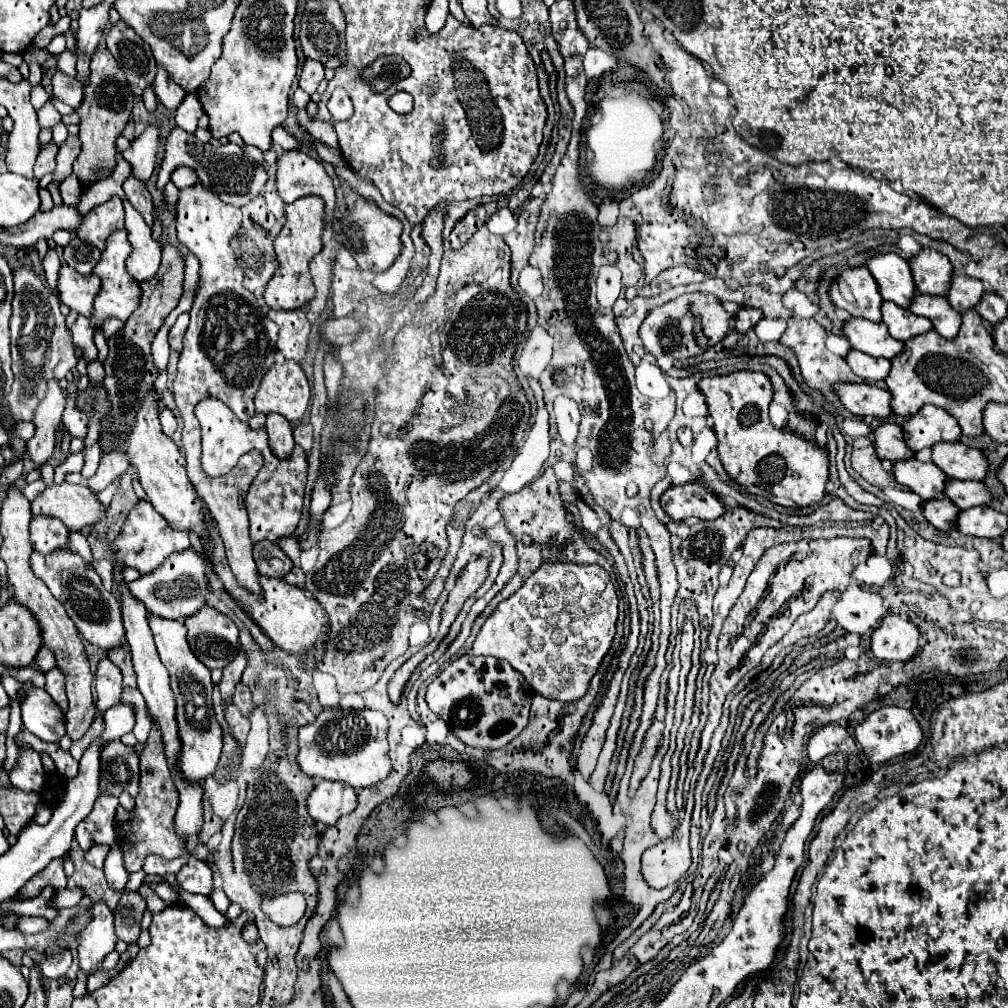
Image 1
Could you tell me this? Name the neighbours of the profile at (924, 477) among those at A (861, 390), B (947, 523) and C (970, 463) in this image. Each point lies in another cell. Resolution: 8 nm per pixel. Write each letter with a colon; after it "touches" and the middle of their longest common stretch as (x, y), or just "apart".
A: apart
B: touches (934, 499)
C: touches (940, 469)

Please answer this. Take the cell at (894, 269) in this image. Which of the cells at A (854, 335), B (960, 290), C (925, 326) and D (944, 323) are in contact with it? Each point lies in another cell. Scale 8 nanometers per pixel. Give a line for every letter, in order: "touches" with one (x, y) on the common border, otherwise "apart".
A: apart
B: apart
C: touches (897, 305)
D: touches (913, 300)

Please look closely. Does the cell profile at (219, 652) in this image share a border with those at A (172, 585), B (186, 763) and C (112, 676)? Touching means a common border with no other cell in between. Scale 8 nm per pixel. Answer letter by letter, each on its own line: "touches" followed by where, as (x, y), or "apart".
A: touches (194, 613)
B: touches (191, 648)
C: apart

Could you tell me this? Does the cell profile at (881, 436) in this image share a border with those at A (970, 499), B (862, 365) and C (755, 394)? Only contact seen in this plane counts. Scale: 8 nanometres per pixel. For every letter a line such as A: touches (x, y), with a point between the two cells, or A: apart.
A: apart
B: apart
C: apart

